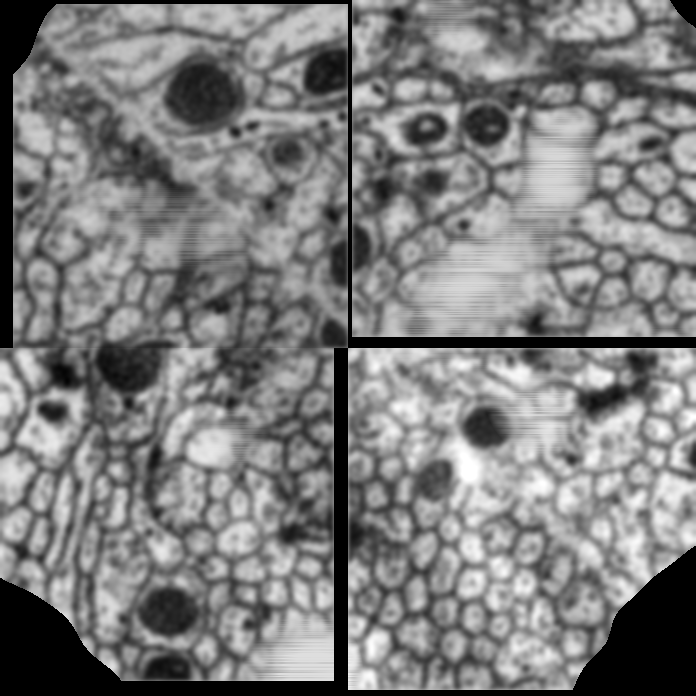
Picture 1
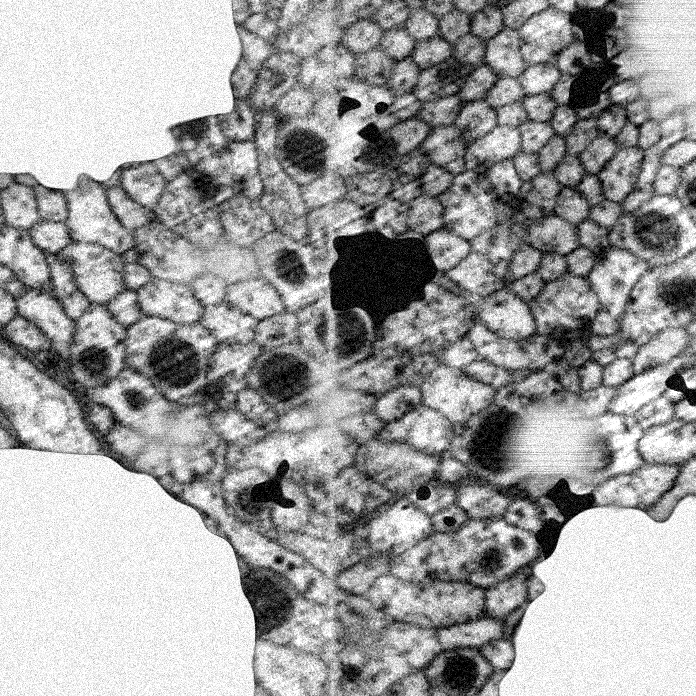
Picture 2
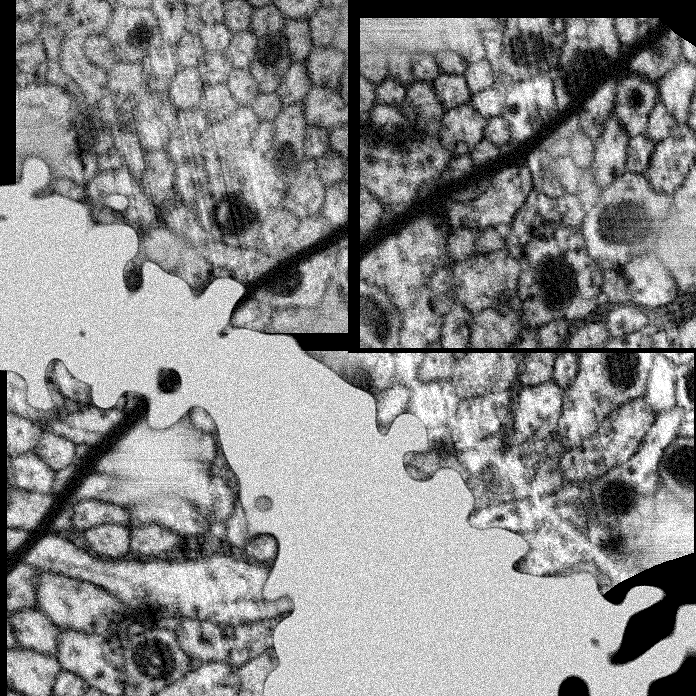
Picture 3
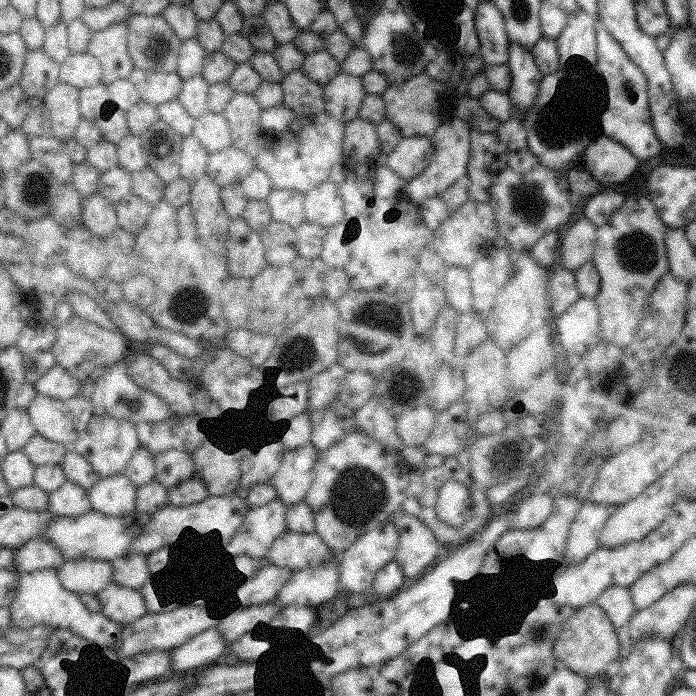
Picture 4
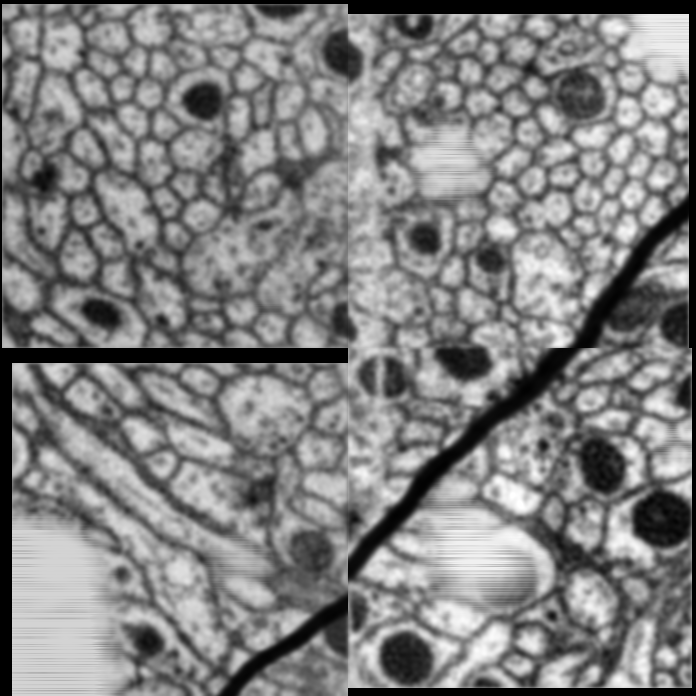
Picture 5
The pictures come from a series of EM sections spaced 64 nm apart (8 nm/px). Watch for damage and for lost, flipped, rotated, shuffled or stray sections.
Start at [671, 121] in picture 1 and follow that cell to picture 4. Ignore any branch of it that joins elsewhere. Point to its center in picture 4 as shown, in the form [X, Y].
[197, 652]

